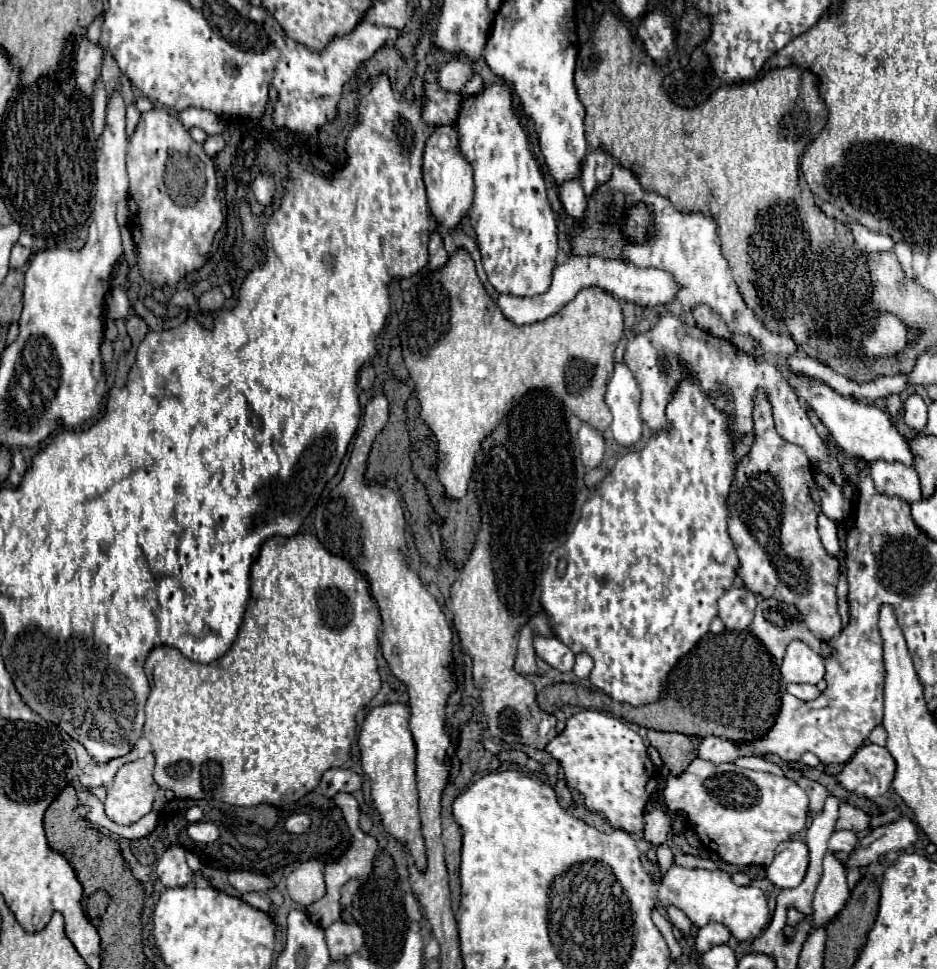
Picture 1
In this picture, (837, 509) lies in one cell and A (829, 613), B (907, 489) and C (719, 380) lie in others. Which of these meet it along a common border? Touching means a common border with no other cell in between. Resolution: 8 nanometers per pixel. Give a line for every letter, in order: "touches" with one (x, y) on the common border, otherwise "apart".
A: touches (818, 491)
B: apart
C: touches (830, 478)

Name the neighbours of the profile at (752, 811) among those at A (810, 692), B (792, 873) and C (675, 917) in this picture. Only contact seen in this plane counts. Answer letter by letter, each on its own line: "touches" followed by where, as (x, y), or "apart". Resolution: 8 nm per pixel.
A: apart
B: touches (777, 846)
C: apart

